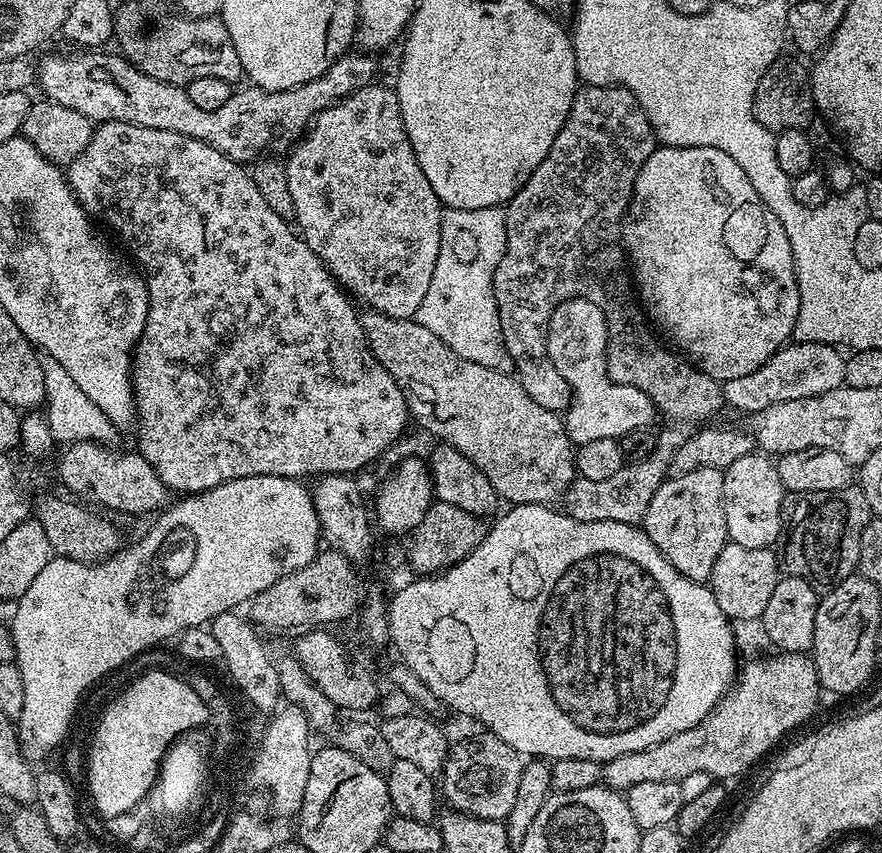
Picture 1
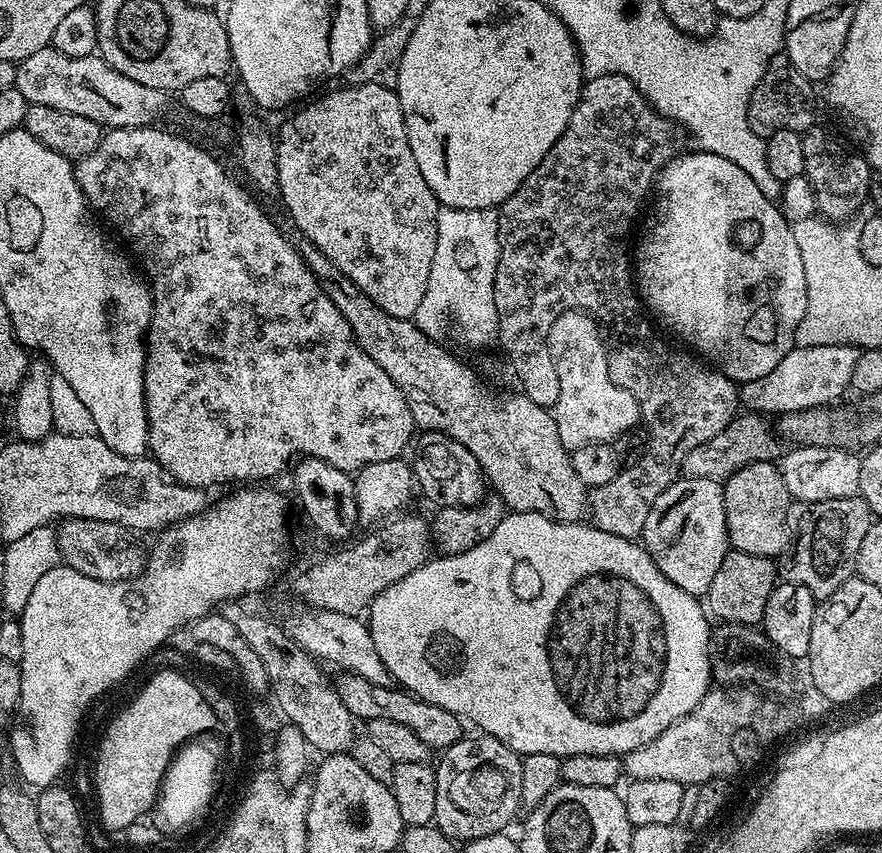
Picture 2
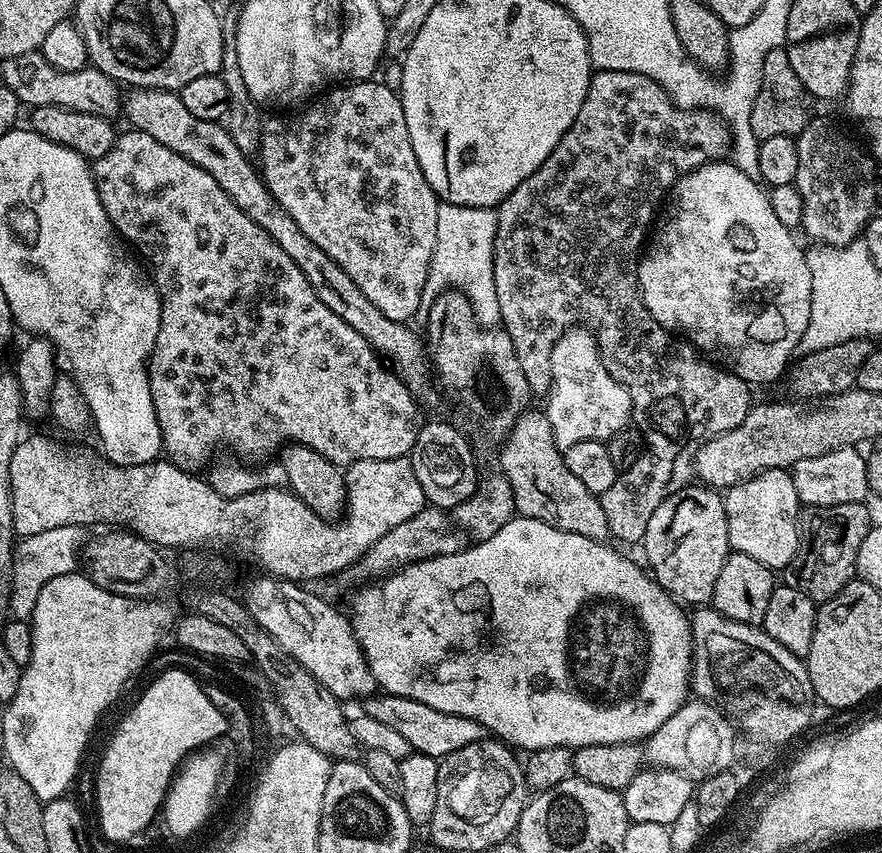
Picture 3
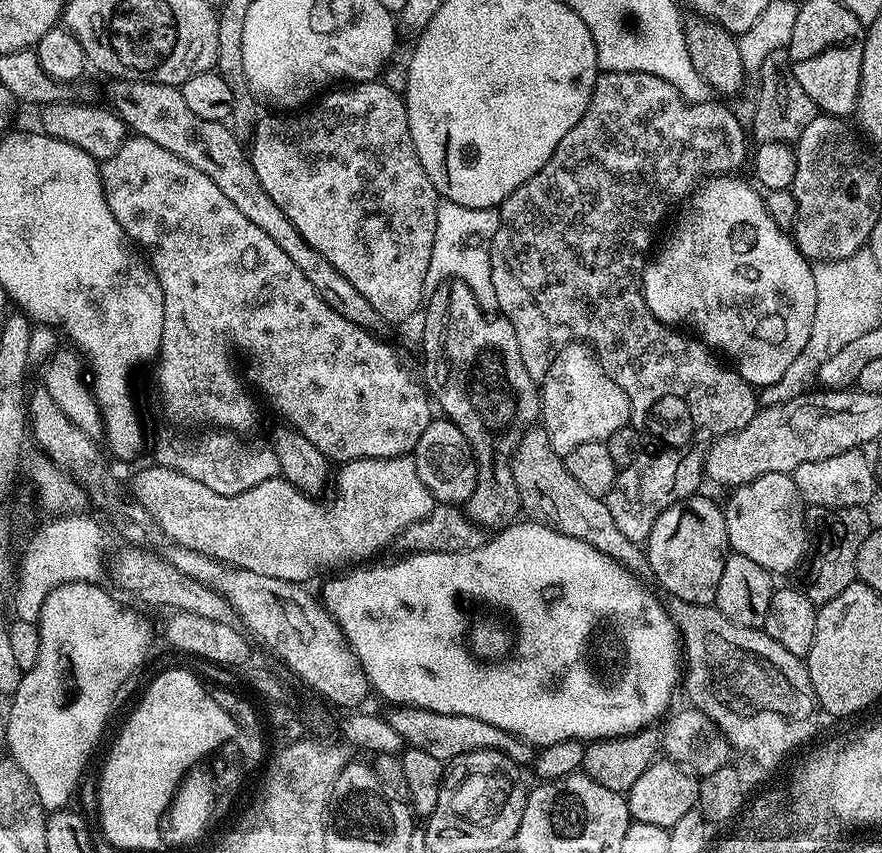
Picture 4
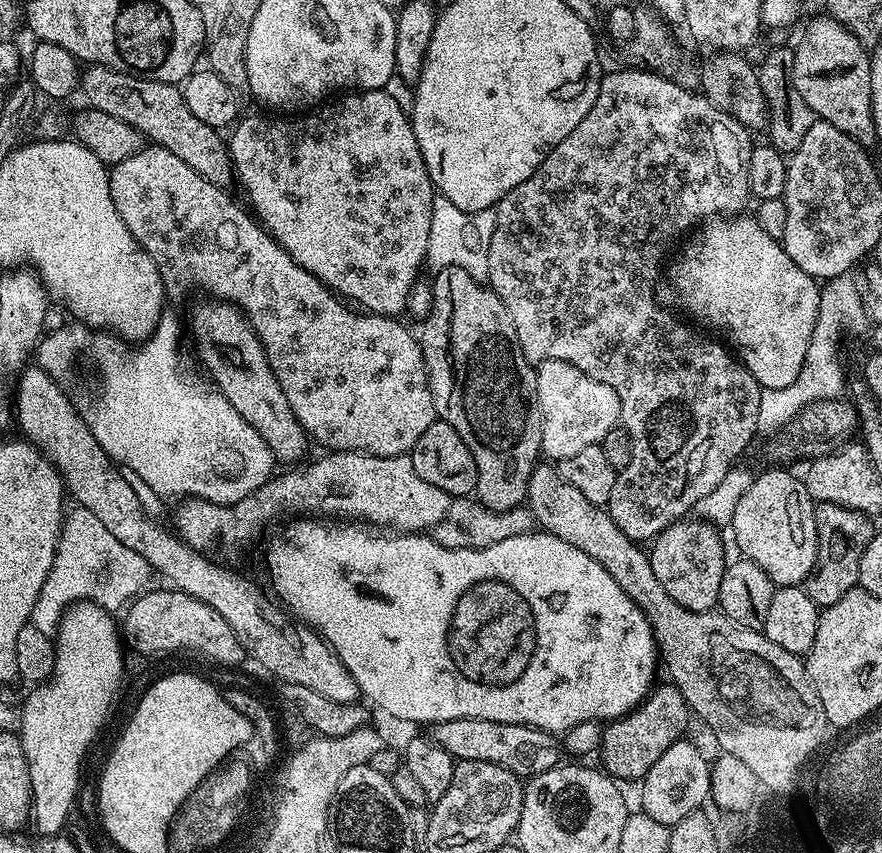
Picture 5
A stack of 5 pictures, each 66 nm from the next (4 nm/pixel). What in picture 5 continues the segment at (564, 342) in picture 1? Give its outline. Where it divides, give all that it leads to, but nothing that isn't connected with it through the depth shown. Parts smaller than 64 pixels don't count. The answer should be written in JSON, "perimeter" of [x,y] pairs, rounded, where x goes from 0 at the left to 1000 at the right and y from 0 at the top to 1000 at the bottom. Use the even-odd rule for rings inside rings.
{"perimeter":[[[617,422],[608,431],[608,456],[612,477],[612,529],[622,540],[634,542],[655,532],[664,523],[679,521],[692,509],[692,504],[703,497],[703,468],[687,448],[678,448],[669,438],[644,423]]]}

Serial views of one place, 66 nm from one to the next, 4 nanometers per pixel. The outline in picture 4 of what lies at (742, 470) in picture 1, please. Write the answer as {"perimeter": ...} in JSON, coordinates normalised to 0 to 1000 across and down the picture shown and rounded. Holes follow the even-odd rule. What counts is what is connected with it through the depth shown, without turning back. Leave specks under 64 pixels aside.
{"perimeter":[[[892,553],[864,556],[864,560],[855,560],[855,565],[833,569],[829,577],[830,583],[827,584],[825,591],[820,592],[827,644],[833,651],[845,652],[854,659],[859,659],[859,664],[876,673],[900,669],[906,664],[907,655],[909,661],[918,642],[914,618],[914,592],[897,557]]]}

